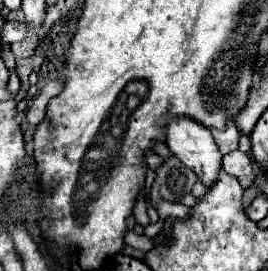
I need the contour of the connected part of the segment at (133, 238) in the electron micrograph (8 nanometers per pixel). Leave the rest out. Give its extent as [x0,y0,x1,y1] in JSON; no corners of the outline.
[124,229,152,252]

